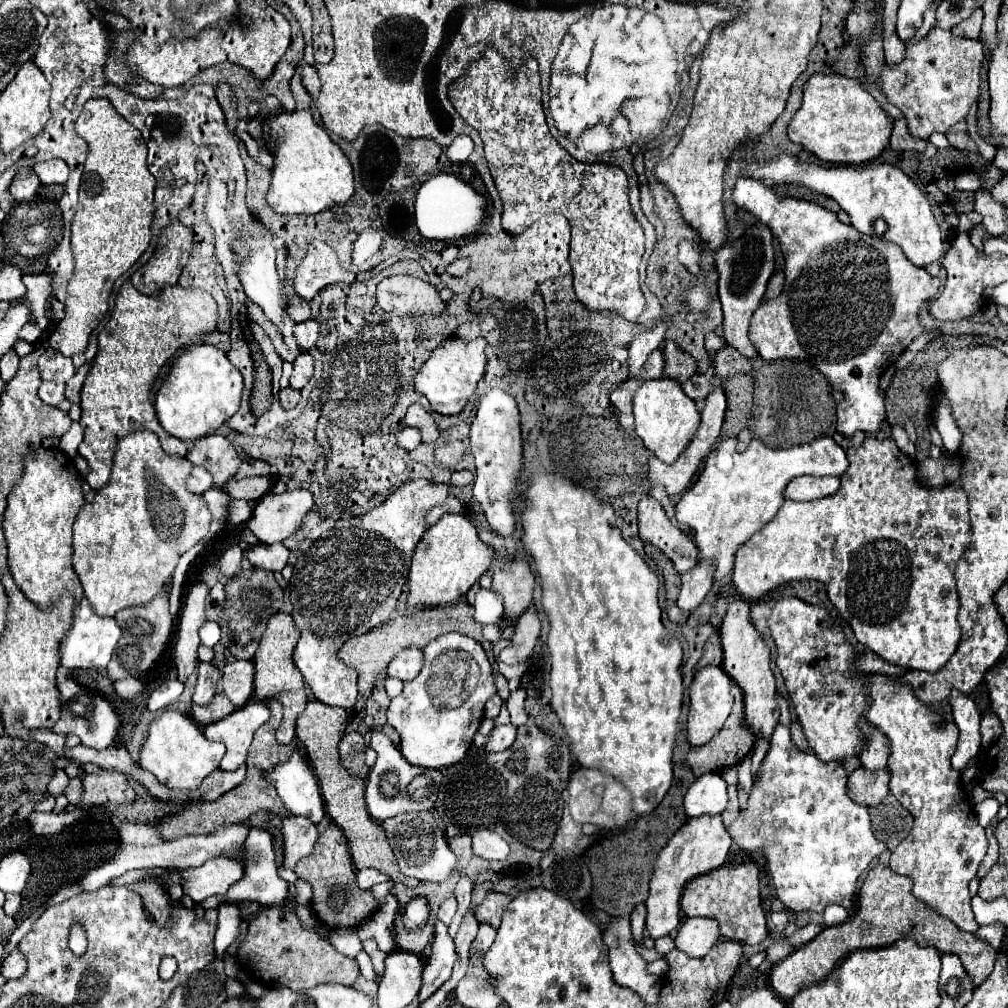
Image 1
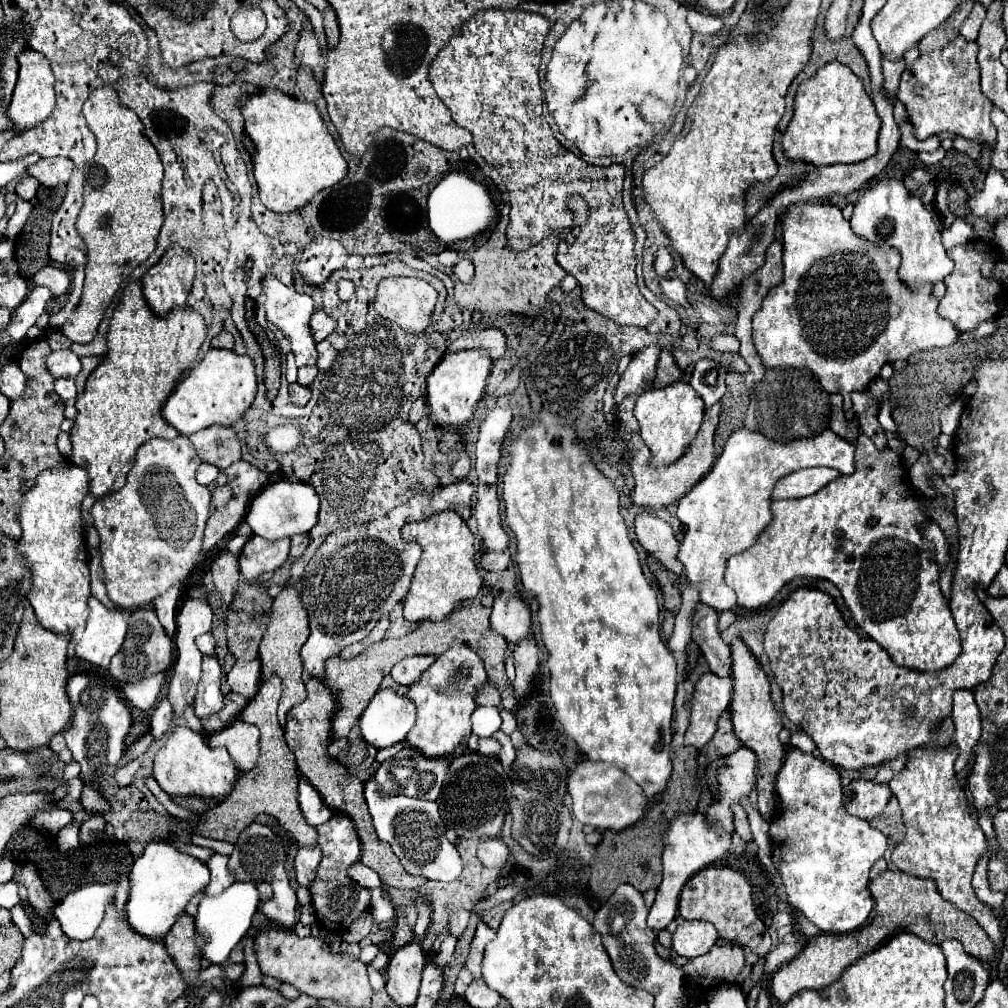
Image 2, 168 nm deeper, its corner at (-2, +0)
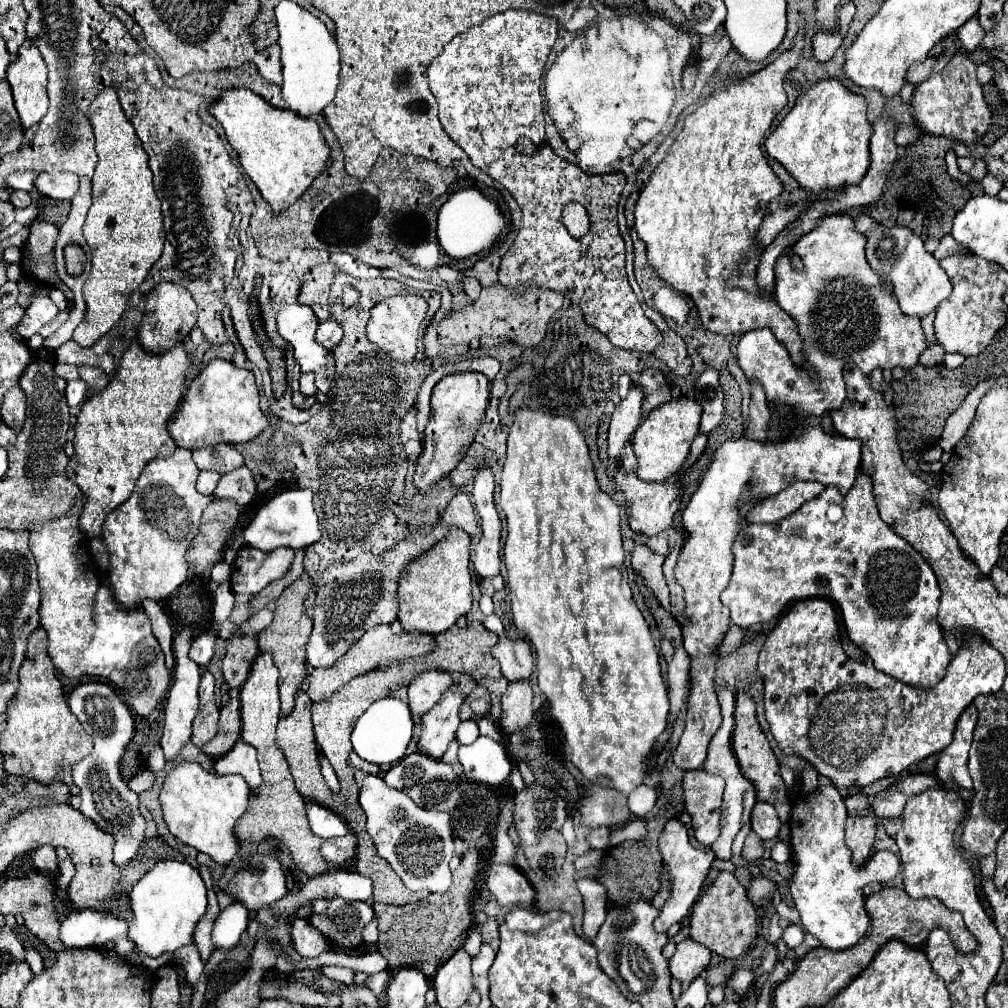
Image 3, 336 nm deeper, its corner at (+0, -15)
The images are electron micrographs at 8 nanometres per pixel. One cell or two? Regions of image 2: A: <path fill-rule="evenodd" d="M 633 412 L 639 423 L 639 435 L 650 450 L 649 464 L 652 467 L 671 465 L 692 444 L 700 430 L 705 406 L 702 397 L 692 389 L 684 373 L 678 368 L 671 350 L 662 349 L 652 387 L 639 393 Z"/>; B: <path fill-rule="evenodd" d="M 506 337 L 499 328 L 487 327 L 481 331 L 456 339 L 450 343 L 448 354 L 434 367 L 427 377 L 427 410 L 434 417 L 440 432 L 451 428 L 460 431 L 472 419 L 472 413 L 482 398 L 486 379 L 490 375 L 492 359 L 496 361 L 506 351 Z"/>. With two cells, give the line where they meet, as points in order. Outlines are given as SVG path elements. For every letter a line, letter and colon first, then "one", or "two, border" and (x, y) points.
A: two, border (684, 379), (674, 381), (665, 386), (652, 387)
B: two, border (448, 353), (481, 347), (487, 351), (491, 359)

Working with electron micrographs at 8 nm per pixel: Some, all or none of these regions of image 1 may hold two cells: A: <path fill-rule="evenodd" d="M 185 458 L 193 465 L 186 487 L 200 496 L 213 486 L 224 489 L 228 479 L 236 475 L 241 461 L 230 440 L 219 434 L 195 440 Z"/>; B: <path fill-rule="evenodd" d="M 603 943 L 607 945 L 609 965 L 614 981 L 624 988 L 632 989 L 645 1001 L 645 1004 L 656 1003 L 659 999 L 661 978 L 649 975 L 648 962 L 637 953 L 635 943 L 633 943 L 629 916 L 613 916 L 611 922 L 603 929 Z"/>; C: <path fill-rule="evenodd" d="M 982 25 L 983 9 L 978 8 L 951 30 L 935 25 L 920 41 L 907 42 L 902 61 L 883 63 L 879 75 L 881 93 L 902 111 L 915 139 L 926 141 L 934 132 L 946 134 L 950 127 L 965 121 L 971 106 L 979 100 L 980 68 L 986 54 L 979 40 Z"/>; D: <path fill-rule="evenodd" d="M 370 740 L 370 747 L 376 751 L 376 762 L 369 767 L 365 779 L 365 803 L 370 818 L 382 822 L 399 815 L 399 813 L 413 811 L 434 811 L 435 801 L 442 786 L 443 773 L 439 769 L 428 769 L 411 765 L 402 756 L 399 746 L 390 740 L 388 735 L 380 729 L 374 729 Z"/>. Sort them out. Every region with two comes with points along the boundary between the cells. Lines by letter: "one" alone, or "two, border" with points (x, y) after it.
A: two, border (193, 466), (200, 465), (212, 478), (213, 485)
B: one
C: two, border (950, 31), (957, 36), (978, 40)
D: one

